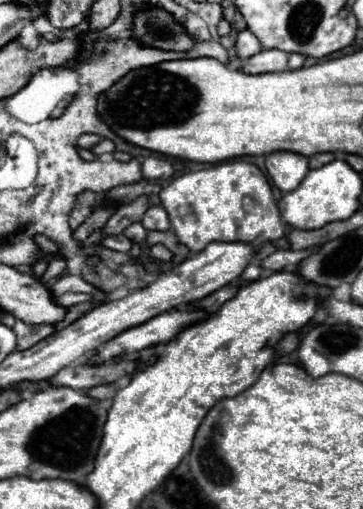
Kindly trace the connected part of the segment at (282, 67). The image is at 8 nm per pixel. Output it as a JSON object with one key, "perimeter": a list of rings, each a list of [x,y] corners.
{"perimeter":[[[262,49],[258,55],[252,55],[244,61],[244,73],[272,73],[272,71],[286,71],[288,69],[288,53],[280,49]]]}

